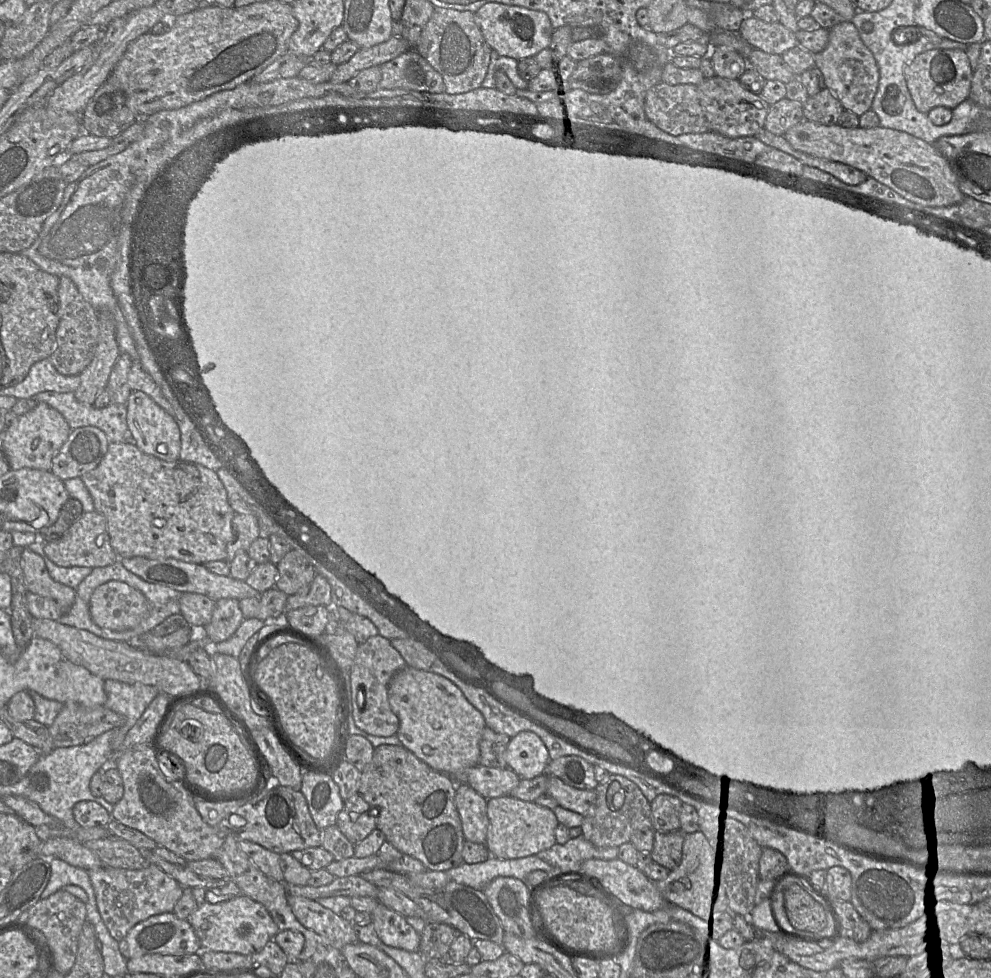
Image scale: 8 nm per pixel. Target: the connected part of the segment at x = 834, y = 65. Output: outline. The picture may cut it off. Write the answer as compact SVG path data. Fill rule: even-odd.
M842 21L830 28L827 46L814 57L814 67L821 72L824 87L834 93L845 110L860 117L872 109L879 86L879 67L872 52L861 40L858 29L852 21Z

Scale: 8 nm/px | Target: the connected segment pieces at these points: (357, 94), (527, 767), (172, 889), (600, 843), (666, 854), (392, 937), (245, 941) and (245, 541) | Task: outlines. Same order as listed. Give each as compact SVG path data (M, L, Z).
M299 77L280 78L267 83L244 83L185 107L161 110L148 117L142 117L144 132L141 138L122 152L88 167L80 178L67 184L60 206L45 220L35 242L30 248L19 252L42 270L58 277L70 278L96 312L110 313L116 325L119 350L122 354L128 354L131 359L128 373L129 387L132 391L146 393L175 420L181 437L179 460L201 465L214 472L219 470L222 464L210 452L170 393L138 321L134 299L132 301L132 291L127 280L130 225L149 183L179 152L213 132L242 120L277 113L280 105L305 98L323 98L323 102L309 105L309 109L323 106L412 105L538 114L535 103L529 99L505 94L494 87L481 87L469 92L450 94L382 88L373 92L364 92L353 88L348 82L312 83Z
M523 731L510 739L506 761L508 767L521 779L533 779L547 772L550 756L537 734Z
M148 864L145 868L128 870L102 866L88 871L91 884L94 889L97 908L110 935L119 943L127 935L129 930L139 922L153 915L171 913L176 902L183 893L183 887L172 877L163 872L158 866Z
M611 774L606 782L600 782L596 789L595 809L584 816L582 835L596 847L610 848L630 842L633 833L639 829L651 828L651 801L642 790L628 778Z
M679 831L656 832L654 848L651 852L655 863L673 870L682 861L682 847L685 834Z
M379 903L371 917L374 929L384 944L419 952L421 935L407 923L404 916Z
M239 895L229 900L216 904L203 903L197 907L187 918L198 937L202 950L214 952L238 953L244 956L252 956L262 950L269 940L273 940L279 932L279 928L273 921L266 908L245 895Z
M235 514L232 520L232 538L226 548L225 561L230 563L238 552L245 552L259 538L257 520L249 514Z

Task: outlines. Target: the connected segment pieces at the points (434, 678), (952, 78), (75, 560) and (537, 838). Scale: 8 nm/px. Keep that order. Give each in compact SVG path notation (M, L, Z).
M406 665L391 679L388 688L389 704L399 719L397 737L401 744L433 770L465 782L465 771L479 765L480 741L486 723L483 715L466 699L449 679Z
M933 49L919 54L904 68L905 80L918 111L928 115L936 107L954 109L969 99L973 69L965 50Z
M97 511L83 512L60 538L44 542L44 552L61 567L105 567L119 560L110 543L107 520Z
M513 796L487 800L489 827L485 845L491 857L498 859L519 859L537 855L555 845L555 831L559 821L553 810L535 802L527 802Z

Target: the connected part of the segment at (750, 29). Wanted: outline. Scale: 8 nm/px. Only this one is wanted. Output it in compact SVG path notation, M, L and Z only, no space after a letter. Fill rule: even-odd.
M751 14L742 21L738 33L751 46L769 54L781 55L798 46L796 35L780 21L764 22Z

